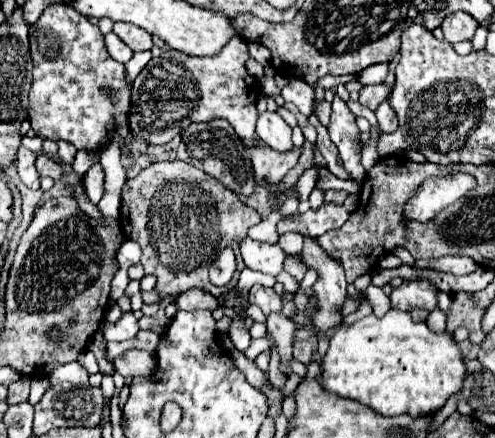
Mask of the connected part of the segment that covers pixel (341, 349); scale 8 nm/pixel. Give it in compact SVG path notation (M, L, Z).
M391 309L381 319L375 315L367 315L353 325L339 327L333 333L329 341L329 351L321 359L319 383L329 393L355 399L383 417L395 417L401 413L417 417L421 413L433 413L441 409L445 401L463 387L465 375L467 371L461 351L447 333L433 333L425 323L415 323L409 313Z

